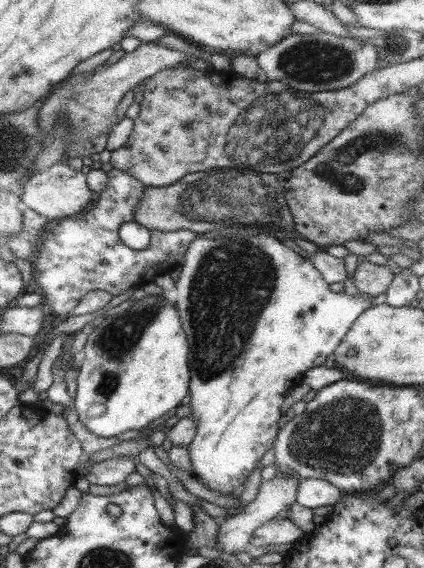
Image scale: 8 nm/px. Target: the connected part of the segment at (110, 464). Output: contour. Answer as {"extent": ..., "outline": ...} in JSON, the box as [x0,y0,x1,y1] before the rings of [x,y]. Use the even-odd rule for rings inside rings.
{"extent":[86,456,138,486],"outline":[[[117,456],[90,466],[86,479],[90,485],[114,486],[124,482],[126,476],[136,472],[138,459],[134,456]]]}

